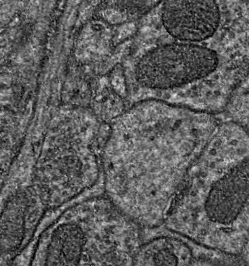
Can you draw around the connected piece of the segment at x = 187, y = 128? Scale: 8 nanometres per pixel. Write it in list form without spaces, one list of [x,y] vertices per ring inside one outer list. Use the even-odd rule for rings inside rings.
[[[145,100],[125,111],[111,124],[110,136],[101,155],[105,174],[105,196],[125,217],[142,227],[163,224],[188,168],[214,135],[222,116],[194,111],[158,100]]]

